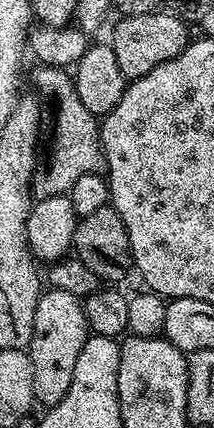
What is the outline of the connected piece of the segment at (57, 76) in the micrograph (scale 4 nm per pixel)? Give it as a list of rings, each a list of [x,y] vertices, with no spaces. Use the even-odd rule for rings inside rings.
[[[60,66],[37,67],[34,74],[34,86],[43,99],[51,98],[50,106],[54,109],[54,127],[49,127],[50,151],[45,151],[44,165],[35,173],[32,194],[35,199],[51,198],[61,194],[69,195],[72,184],[80,176],[97,174],[103,169],[102,131],[99,119],[76,96],[74,80],[69,69]],[[46,97],[46,98],[45,98]],[[46,166],[46,167],[45,167]]]

